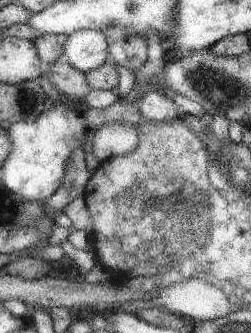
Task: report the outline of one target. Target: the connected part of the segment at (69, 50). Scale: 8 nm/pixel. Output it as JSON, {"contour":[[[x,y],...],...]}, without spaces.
{"contour":[[[81,29],[67,37],[63,56],[79,72],[89,72],[109,60],[108,46],[102,31]]]}

